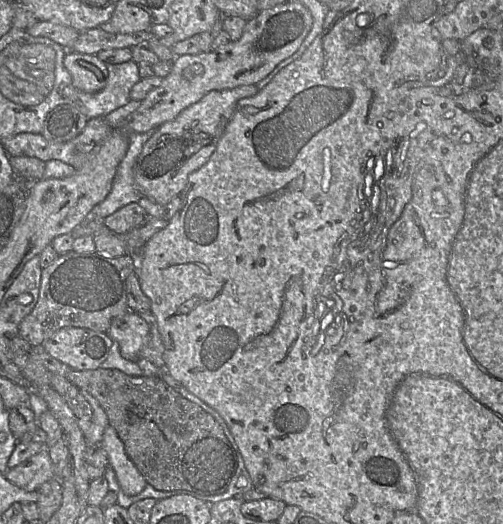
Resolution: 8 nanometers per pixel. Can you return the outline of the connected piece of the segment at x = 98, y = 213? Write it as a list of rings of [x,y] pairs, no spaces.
[[[152,132],[128,134],[129,148],[117,167],[112,188],[106,198],[91,211],[95,219],[104,220],[124,206],[137,203],[143,197],[135,184],[133,168]]]

